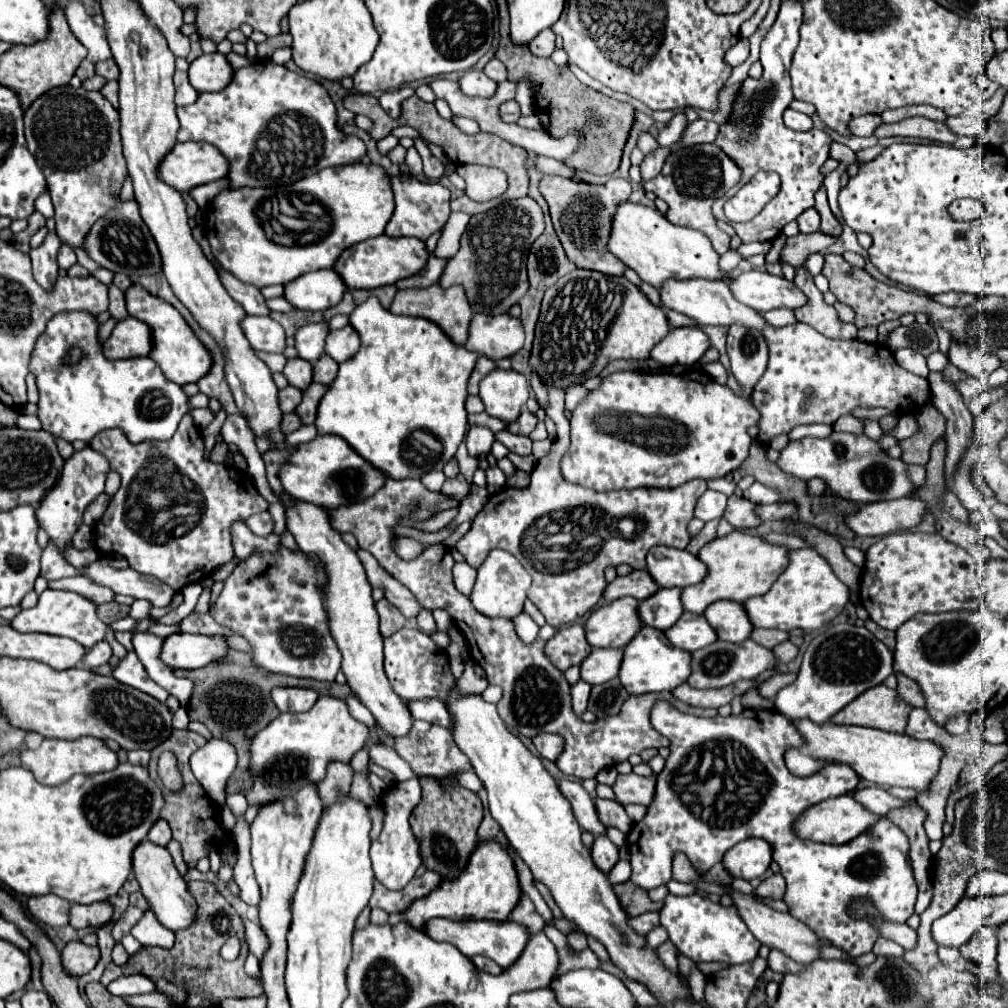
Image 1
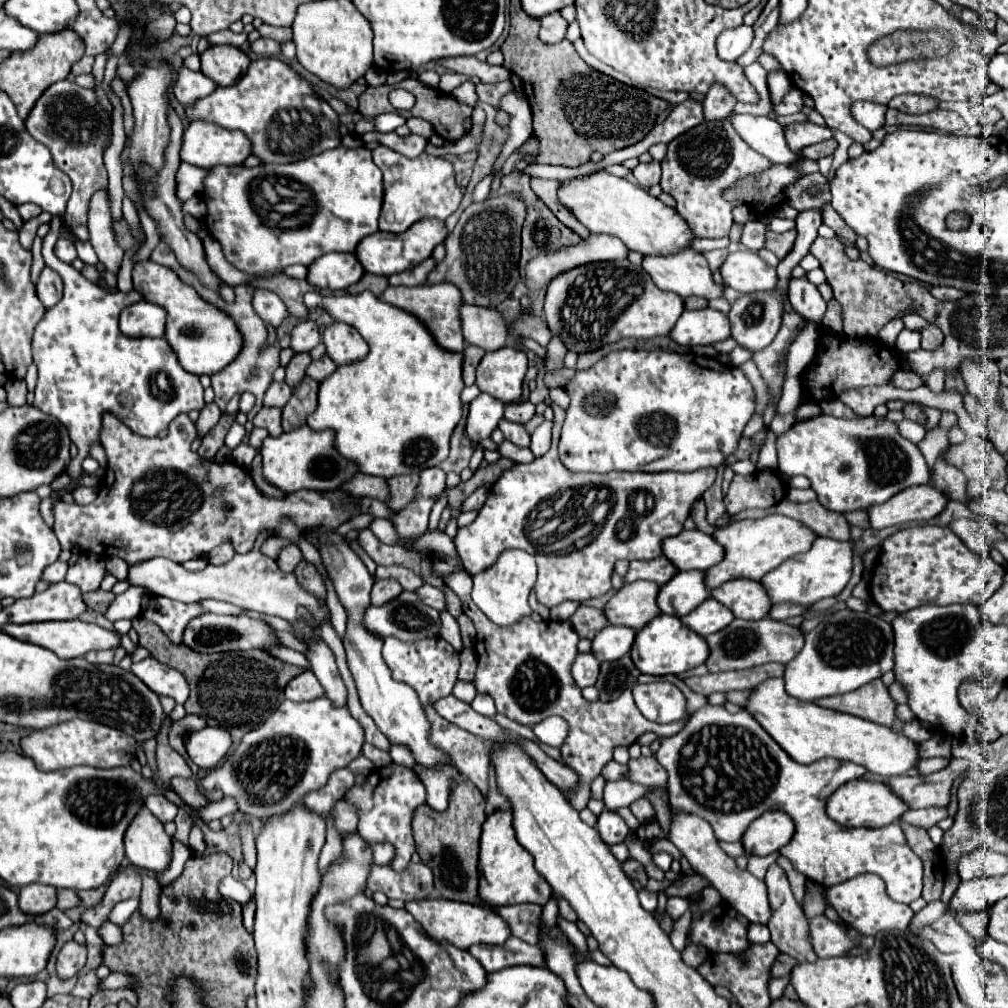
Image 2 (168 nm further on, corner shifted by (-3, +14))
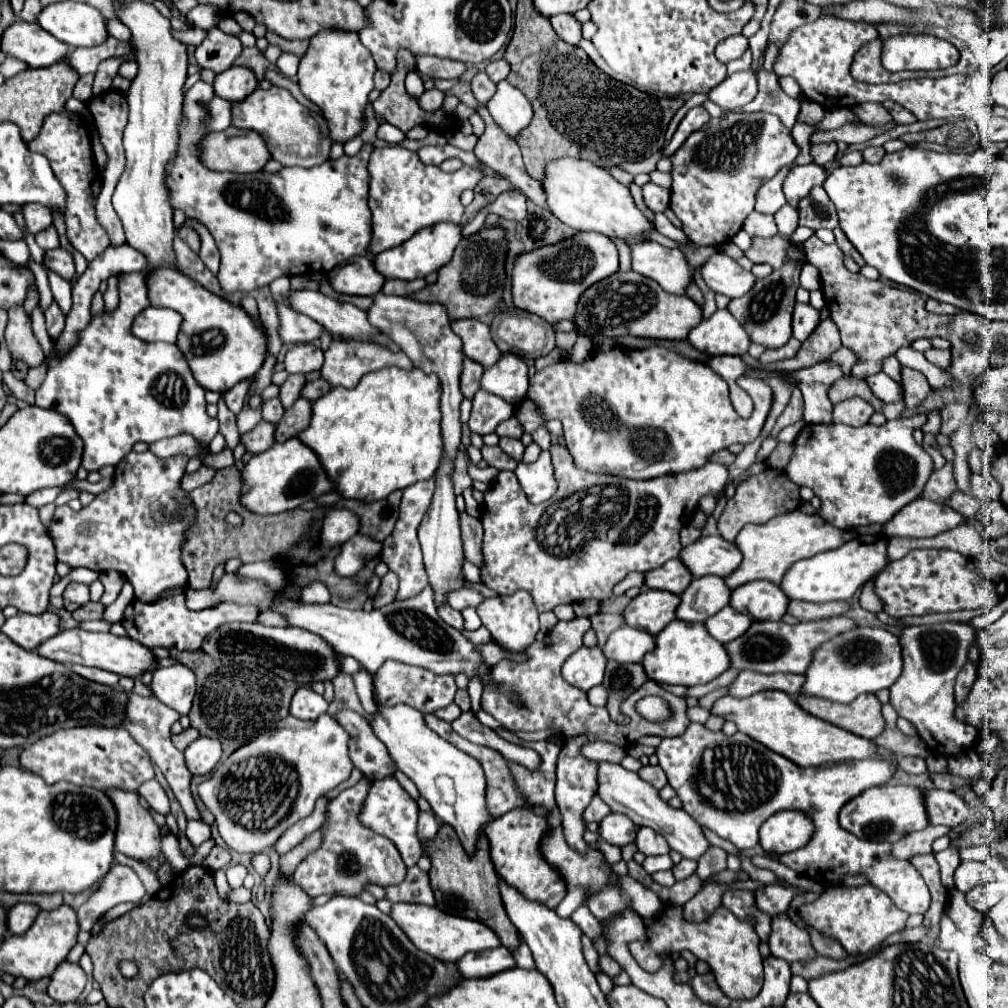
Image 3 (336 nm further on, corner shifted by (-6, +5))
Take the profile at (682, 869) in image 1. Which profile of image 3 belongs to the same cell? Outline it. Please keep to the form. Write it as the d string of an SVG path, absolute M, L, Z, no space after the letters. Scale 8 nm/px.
M653 765L641 767L639 775L641 775L641 779L645 779L647 783L651 783L655 789L663 789L663 787L667 785L667 777L665 777L665 771L663 771L659 765L657 765L657 767L653 767Z

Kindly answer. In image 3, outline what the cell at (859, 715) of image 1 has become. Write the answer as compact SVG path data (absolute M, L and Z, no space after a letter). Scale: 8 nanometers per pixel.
M799 695L797 705L835 727L865 739L875 739L885 727L881 717L881 703L875 695L859 695L853 699L853 703L845 705L829 703L829 699L813 699L811 695Z

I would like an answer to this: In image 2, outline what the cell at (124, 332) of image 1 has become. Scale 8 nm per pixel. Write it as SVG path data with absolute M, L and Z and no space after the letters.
M140 300L130 304L120 314L120 332L128 338L158 338L164 334L166 312L158 304Z

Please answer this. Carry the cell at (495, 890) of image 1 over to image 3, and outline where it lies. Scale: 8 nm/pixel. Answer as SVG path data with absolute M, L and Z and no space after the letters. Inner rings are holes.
M517 807L513 811L505 813L503 817L493 819L485 829L487 839L491 843L491 859L493 859L497 875L501 875L511 887L519 889L525 897L541 901L547 907L555 909L561 903L561 899L565 897L567 885L565 885L565 879L561 877L561 873L555 867L551 867L541 853L541 839L543 839L543 835L547 835L547 831L549 831L547 817L535 815L527 807ZM521 817L529 819L527 827L521 827L521 823L519 823Z

